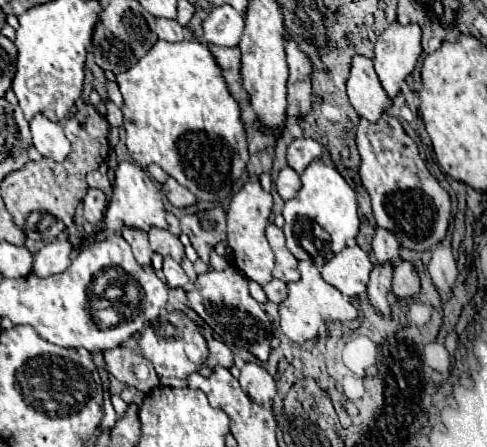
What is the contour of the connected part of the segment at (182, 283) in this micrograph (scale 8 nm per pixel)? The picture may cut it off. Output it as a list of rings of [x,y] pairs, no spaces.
[[[164,257],[164,265],[162,265],[162,271],[168,279],[168,285],[170,287],[190,287],[190,281],[188,281],[188,275],[184,273],[184,269],[180,267],[178,261],[174,261],[172,257]]]

